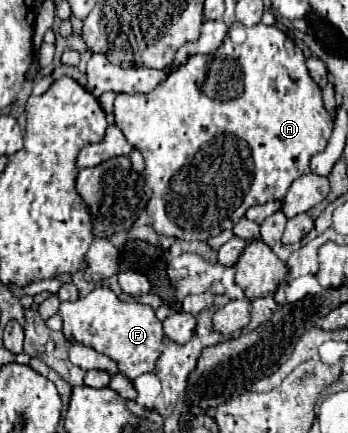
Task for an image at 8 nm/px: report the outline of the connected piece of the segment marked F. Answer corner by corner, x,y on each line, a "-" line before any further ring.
96,287
74,303
60,303
58,315
64,319
62,333
68,343
80,343
110,357
128,379
154,371
156,359
164,349
162,323
156,319
154,309
138,301
120,301
108,287

